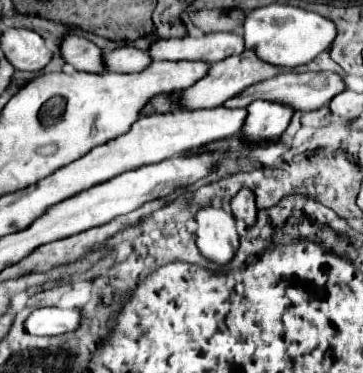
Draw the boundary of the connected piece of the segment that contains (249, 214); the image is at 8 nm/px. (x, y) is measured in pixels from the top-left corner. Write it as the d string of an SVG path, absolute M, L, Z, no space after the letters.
M241 189L233 199L231 199L231 205L229 205L231 213L235 219L241 219L245 223L245 227L251 227L257 219L257 205L255 205L255 197L253 197L253 191L249 189Z

